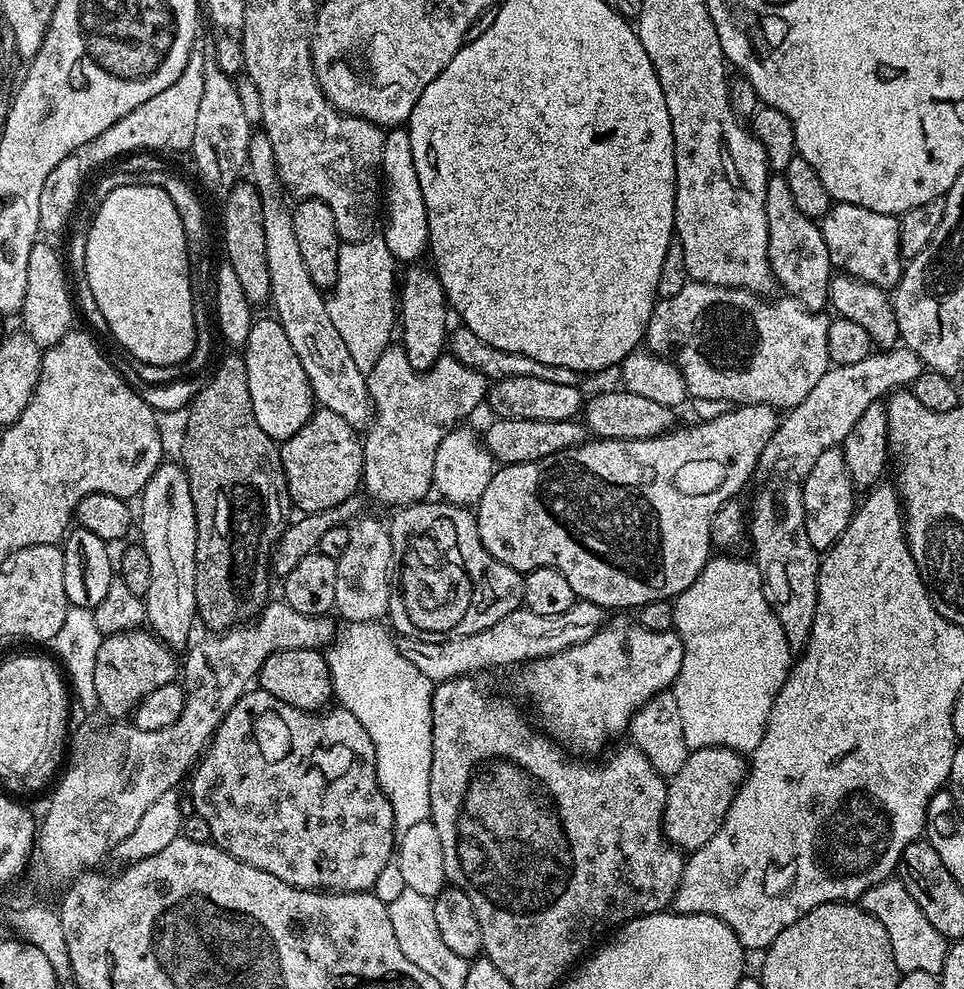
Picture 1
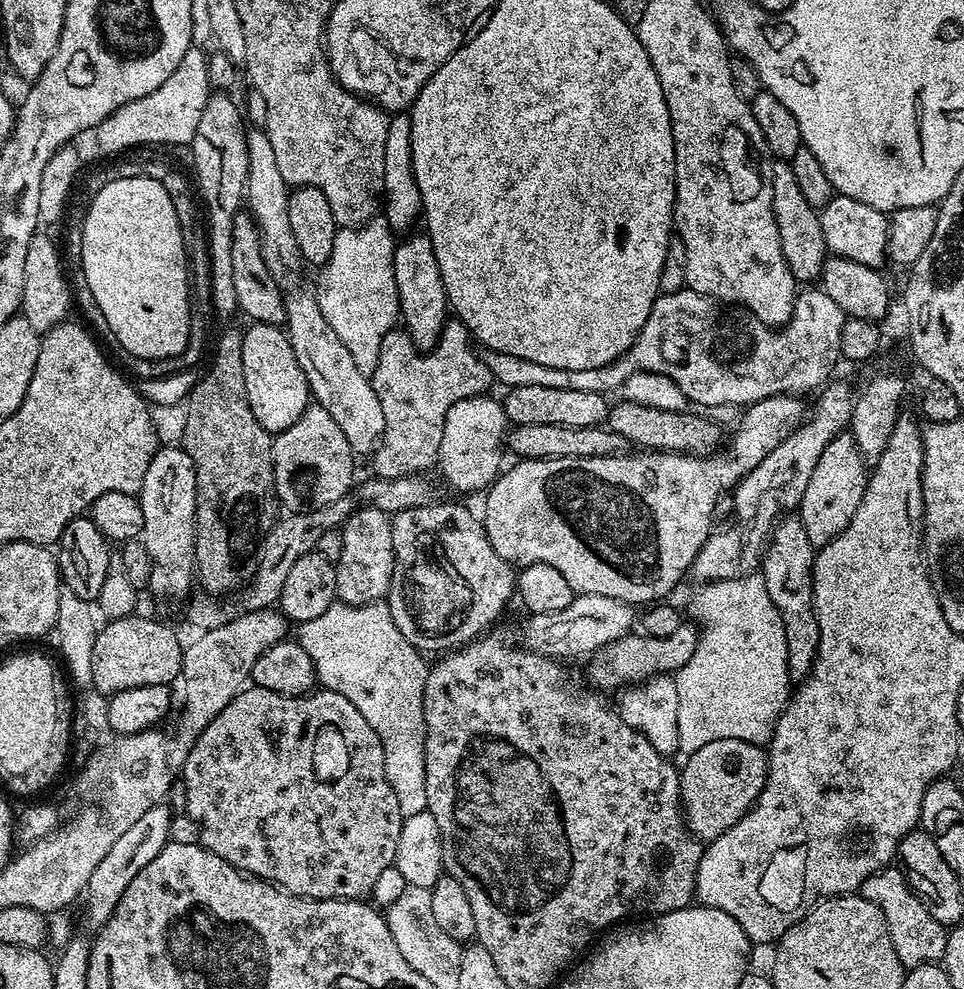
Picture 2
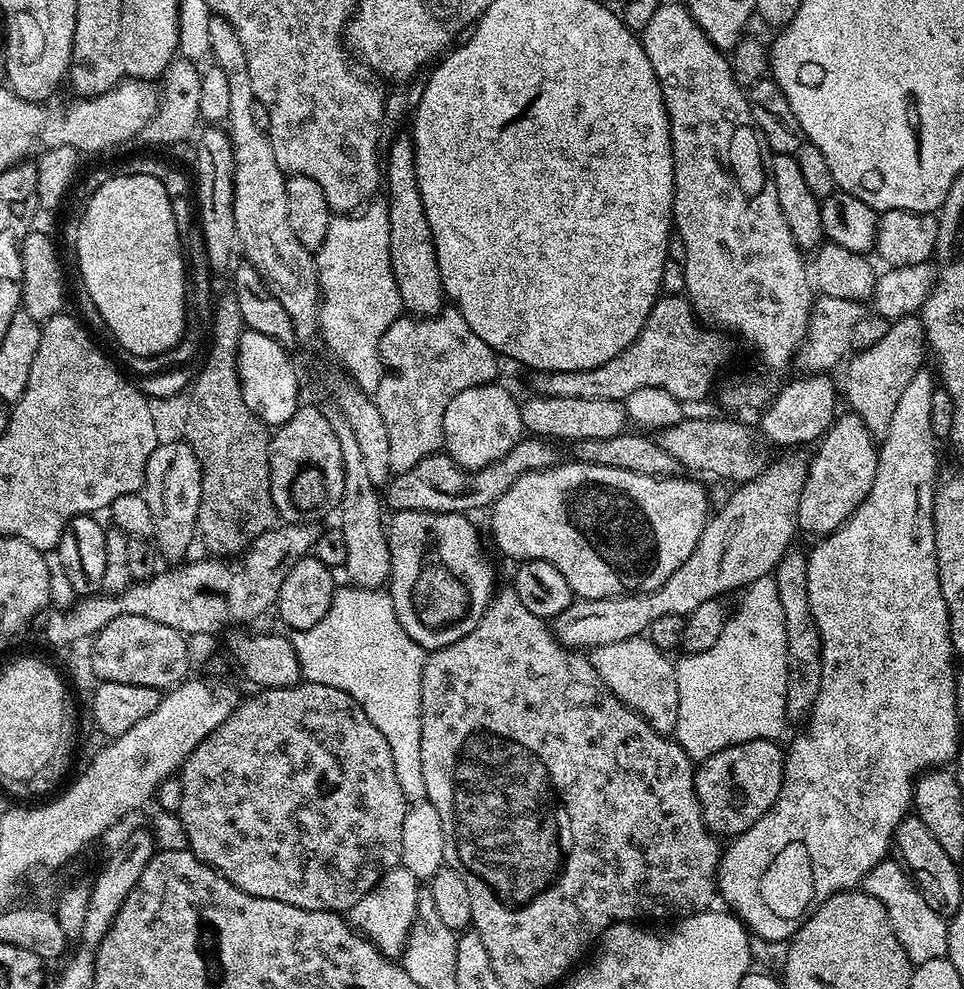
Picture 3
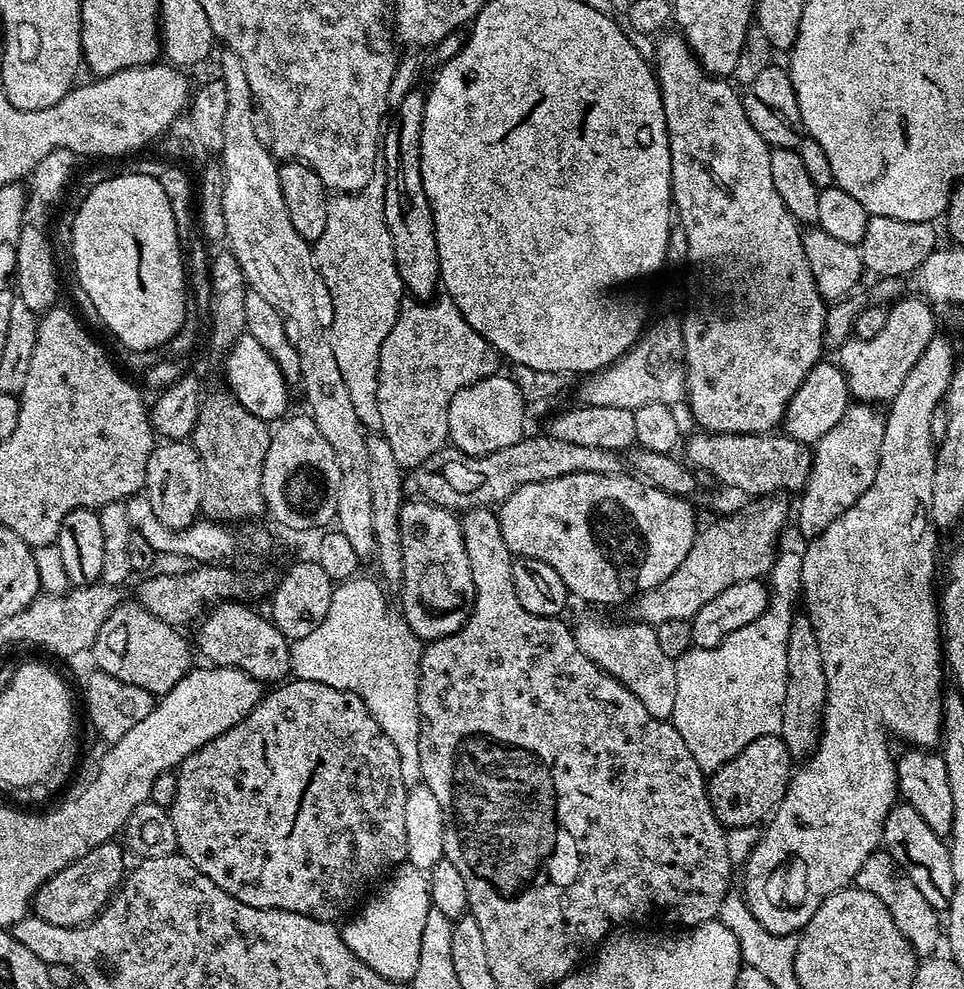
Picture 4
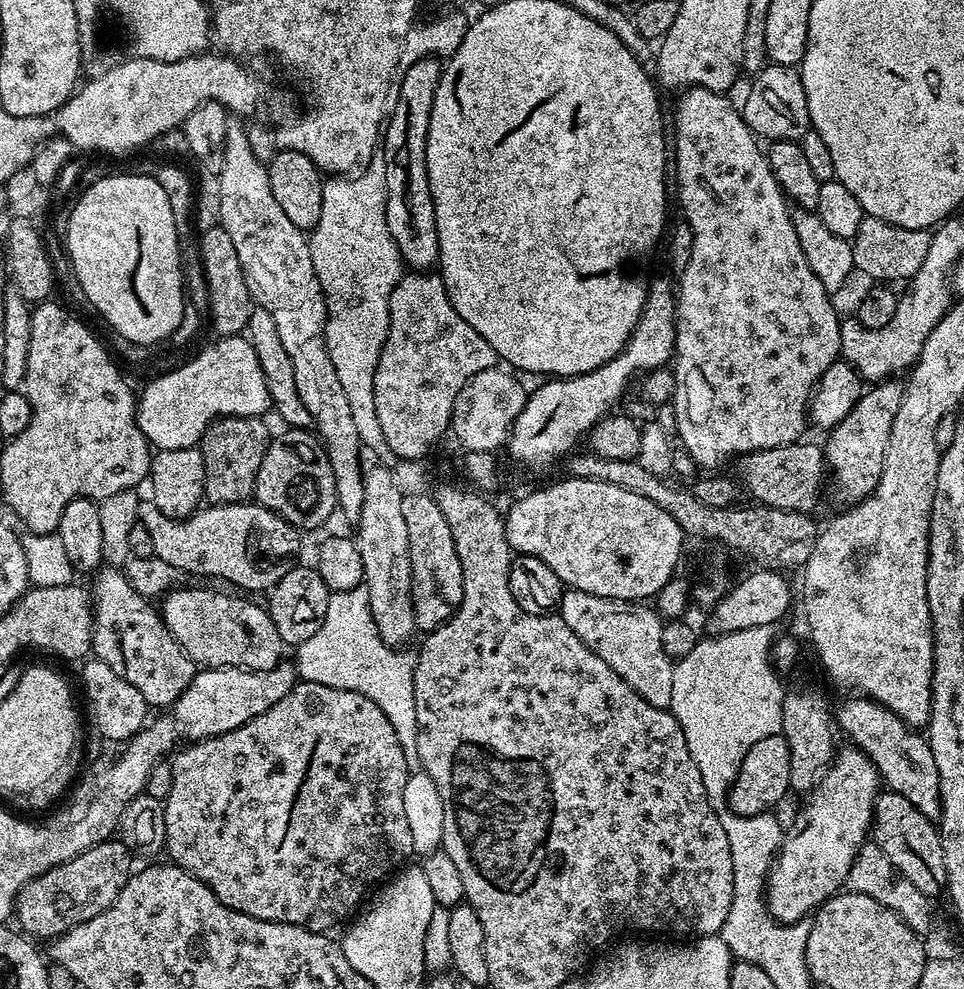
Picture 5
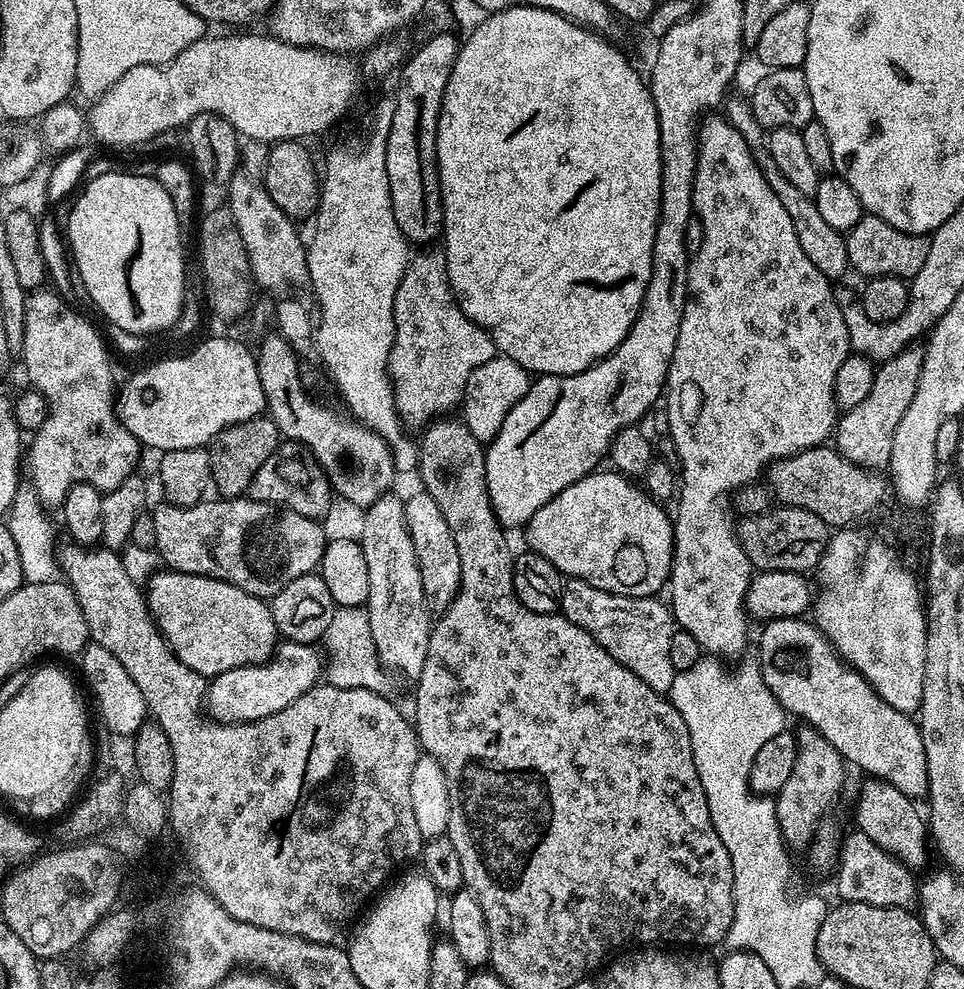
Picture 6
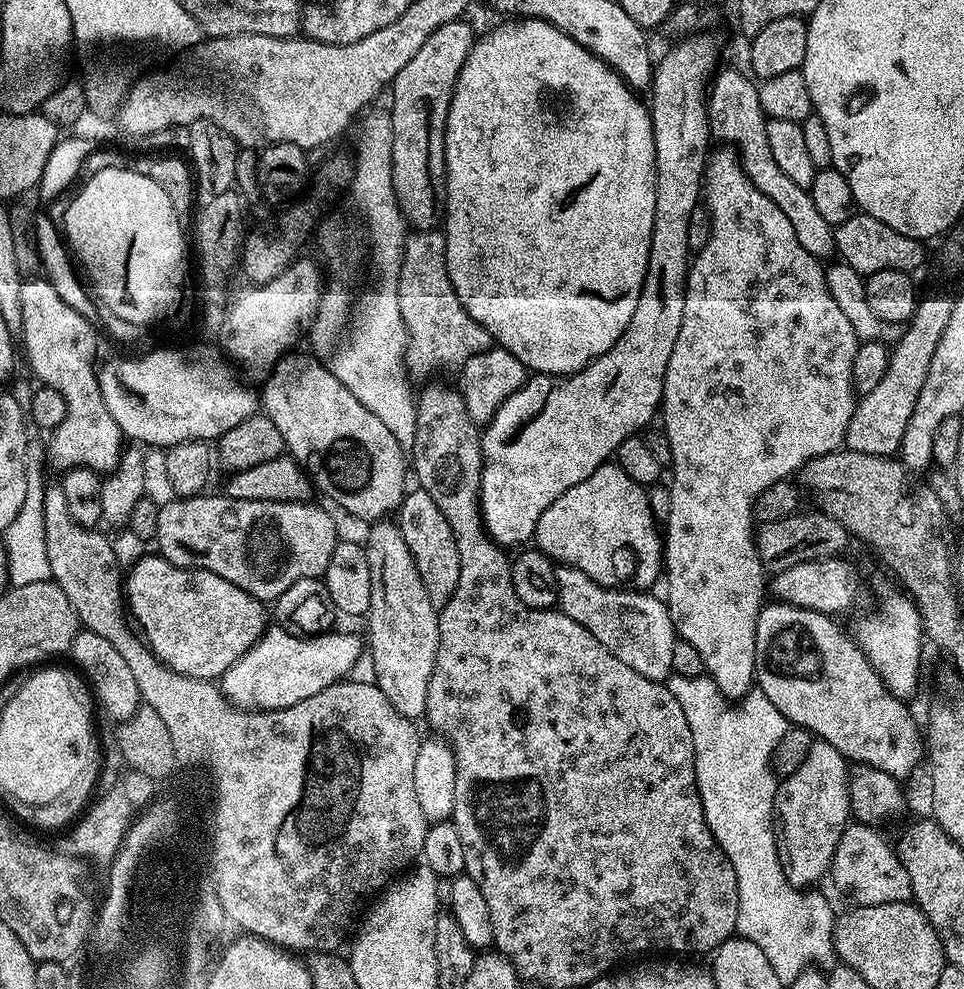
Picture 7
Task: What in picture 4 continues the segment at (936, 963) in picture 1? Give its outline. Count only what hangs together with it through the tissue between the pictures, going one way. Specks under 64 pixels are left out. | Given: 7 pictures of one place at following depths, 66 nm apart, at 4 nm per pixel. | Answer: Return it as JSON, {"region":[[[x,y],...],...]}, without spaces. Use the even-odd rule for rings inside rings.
{"region":[[[877,850],[862,862],[862,870],[858,870],[854,881],[855,887],[866,890],[866,894],[874,894],[890,910],[890,918],[894,920],[894,926],[902,934],[912,951],[917,957],[927,958],[937,951],[942,944],[942,916],[926,898],[922,898],[922,890],[910,882],[910,878],[904,875],[896,863],[890,858],[890,854],[883,850]]]}

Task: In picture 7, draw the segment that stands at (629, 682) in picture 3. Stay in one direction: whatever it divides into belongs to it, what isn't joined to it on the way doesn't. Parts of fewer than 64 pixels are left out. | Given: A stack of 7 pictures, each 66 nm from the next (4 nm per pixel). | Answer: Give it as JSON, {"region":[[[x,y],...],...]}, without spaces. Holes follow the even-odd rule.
{"region":[[[567,566],[557,567],[559,611],[566,613],[578,626],[586,626],[610,654],[622,658],[642,678],[667,681],[673,675],[674,646],[677,642],[676,628],[668,613],[668,605],[663,599],[648,596],[644,590],[607,588],[594,578],[582,574],[582,570]]]}

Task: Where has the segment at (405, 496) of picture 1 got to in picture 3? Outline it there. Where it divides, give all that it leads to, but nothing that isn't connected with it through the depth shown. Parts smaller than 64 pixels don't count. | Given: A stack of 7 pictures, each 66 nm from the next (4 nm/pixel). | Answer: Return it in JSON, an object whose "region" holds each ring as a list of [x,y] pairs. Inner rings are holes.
{"region":[[[451,306],[445,307],[444,311],[427,322],[421,322],[408,314],[401,315],[400,319],[392,323],[390,330],[382,334],[380,361],[384,367],[384,377],[382,382],[378,382],[374,399],[390,434],[390,466],[393,473],[410,470],[418,466],[422,458],[441,451],[444,443],[442,422],[450,398],[462,390],[470,390],[470,386],[493,383],[499,377],[496,375],[500,372],[501,363],[494,349],[486,346],[486,342],[482,342],[482,338],[470,330],[466,318],[462,318],[457,308]]]}

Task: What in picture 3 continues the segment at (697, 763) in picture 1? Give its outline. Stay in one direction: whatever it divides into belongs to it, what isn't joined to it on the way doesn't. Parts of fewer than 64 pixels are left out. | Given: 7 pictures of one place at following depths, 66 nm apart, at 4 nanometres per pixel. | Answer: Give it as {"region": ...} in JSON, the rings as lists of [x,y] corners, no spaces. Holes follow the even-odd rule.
{"region":[[[752,739],[710,755],[695,769],[695,792],[712,835],[735,838],[772,808],[781,792],[785,751],[777,741]]]}

